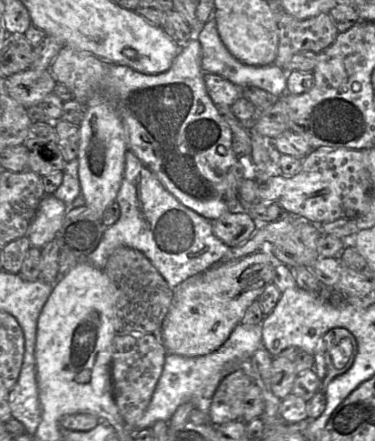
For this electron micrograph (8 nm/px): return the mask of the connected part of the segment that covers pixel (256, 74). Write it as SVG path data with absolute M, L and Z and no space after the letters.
M212 17L204 24L198 37L202 48L201 67L204 72L222 76L238 87L255 86L268 92L275 99L286 93L288 72L275 64L266 66L252 66L242 63L235 58L222 42L215 19Z

